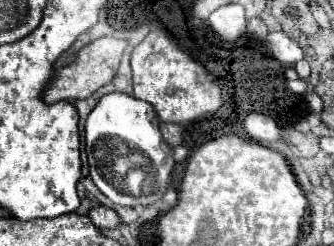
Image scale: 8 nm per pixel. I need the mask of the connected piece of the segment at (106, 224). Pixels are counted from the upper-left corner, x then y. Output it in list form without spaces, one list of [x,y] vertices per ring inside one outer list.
[[[93,206],[87,216],[101,230],[109,230],[109,228],[117,228],[119,226],[117,212],[111,210],[111,208],[107,208],[107,206]]]

